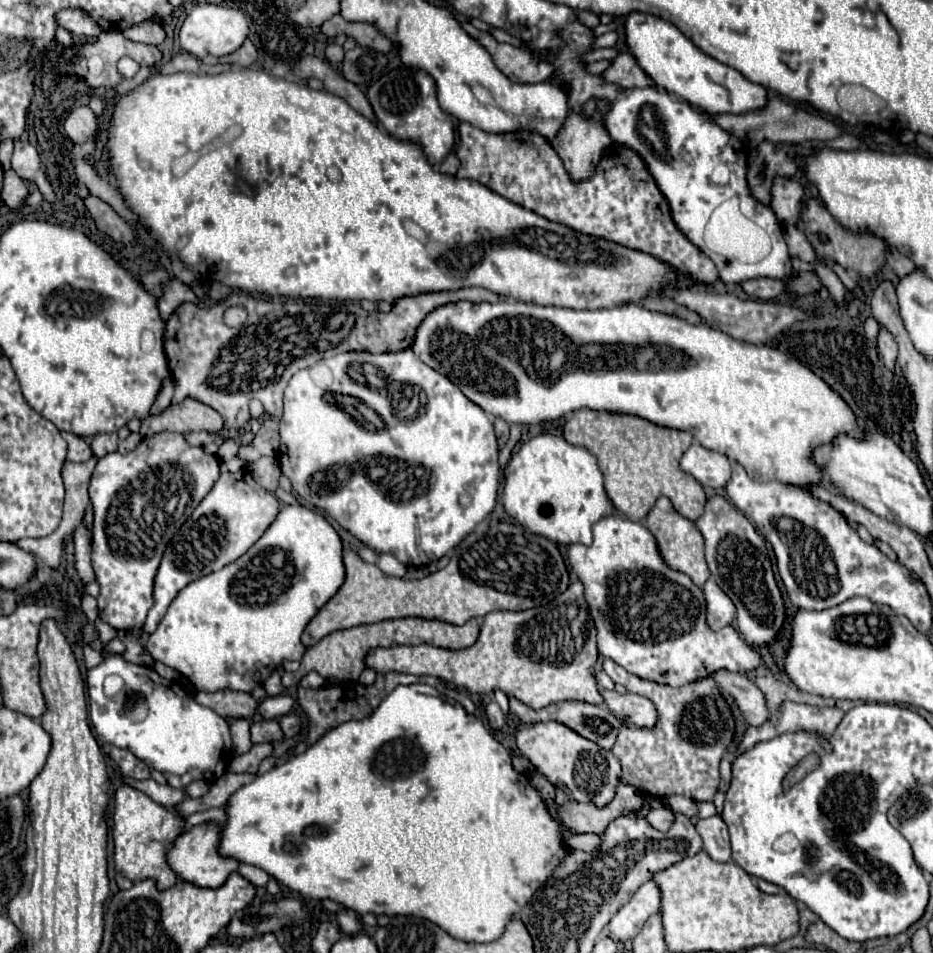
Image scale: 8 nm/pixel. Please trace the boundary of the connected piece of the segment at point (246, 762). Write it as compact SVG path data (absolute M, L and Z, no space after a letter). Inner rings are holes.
M257 743L247 753L235 755L231 765L229 765L229 771L233 771L233 773L257 773L259 763L269 755L271 755L271 745L269 743Z

